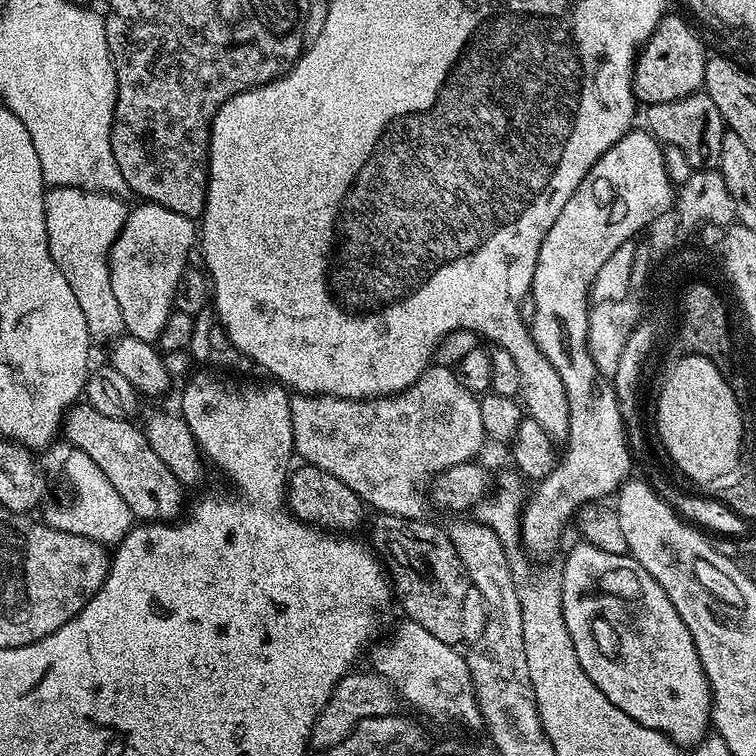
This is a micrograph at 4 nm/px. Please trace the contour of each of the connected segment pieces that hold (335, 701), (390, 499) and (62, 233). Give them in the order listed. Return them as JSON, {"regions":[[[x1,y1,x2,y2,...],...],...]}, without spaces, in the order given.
{"regions":[[[352,670,341,675,338,684,326,697,324,709,318,713,314,726,310,730,311,747,327,750,338,746,338,742,342,742,342,738,346,738,346,734,350,734,350,730,354,730,354,726,358,726,358,722,362,722,366,718,390,716,397,711,398,693,393,687,392,681,371,670,355,671]],[[435,363,429,366,405,392,397,392,394,396,378,396,375,400,347,400,337,396,305,396,296,394,291,397,291,402,292,447,295,455,303,463,318,466,322,470,326,470,326,474,334,474,334,478,346,482,346,486,350,486,350,490,354,490,354,494,358,494,369,509,377,508,375,511,385,516,402,516,411,520,425,519,424,507,429,507,430,504,428,493,430,482,436,479,436,475,439,472,447,472,450,466,458,466,459,464,475,461,479,457,476,455,483,450,484,444,486,445,486,437,482,430,482,410,480,409,477,393,466,390,466,386,462,386,462,382,458,382,453,369,446,366,438,366]],[[49,187,44,194,48,249,58,270,70,282,78,306,82,306,88,335,93,341,110,342,124,332,122,310,118,310,108,269,108,252,128,220,130,208,124,203,121,197,111,196,109,192,91,192,85,188]]]}

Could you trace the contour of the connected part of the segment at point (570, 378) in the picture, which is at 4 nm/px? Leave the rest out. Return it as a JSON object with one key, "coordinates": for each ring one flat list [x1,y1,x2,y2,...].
{"coordinates":[[630,130,582,178,578,190,570,194,570,202,562,206,562,214,554,218,554,226,546,234,538,250,538,262,532,279,532,314,530,331,538,350,546,354,550,366,558,370,562,386,566,386,566,398,570,402,570,430,562,459,553,468,552,473,531,489,525,499,520,514,520,542,523,549,531,556,548,556,560,544,560,535,564,527,575,517,576,509,589,502,600,502,611,497,625,480,629,479,634,462,626,439,619,402,613,388,613,381,603,376,594,366,592,356,588,353,588,309,592,283,595,275,606,263,606,258,622,246,627,240,636,238,651,220,656,220,667,208,674,204,674,185,667,176,666,162,663,161,664,149,659,140,647,130]]}

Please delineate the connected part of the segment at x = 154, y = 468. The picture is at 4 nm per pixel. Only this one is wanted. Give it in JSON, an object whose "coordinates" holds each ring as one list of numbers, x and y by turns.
{"coordinates":[[77,402,69,408,64,418,62,436,69,440,73,449,88,454,90,462,94,462,94,466,98,466,98,470,110,478,110,486,122,494,122,499,126,501,126,506,130,506,137,521,175,521,184,508,185,485,170,474,170,466,166,466,166,462,162,462,162,458,150,450,143,431,134,425,132,420,108,418,87,402]]}

